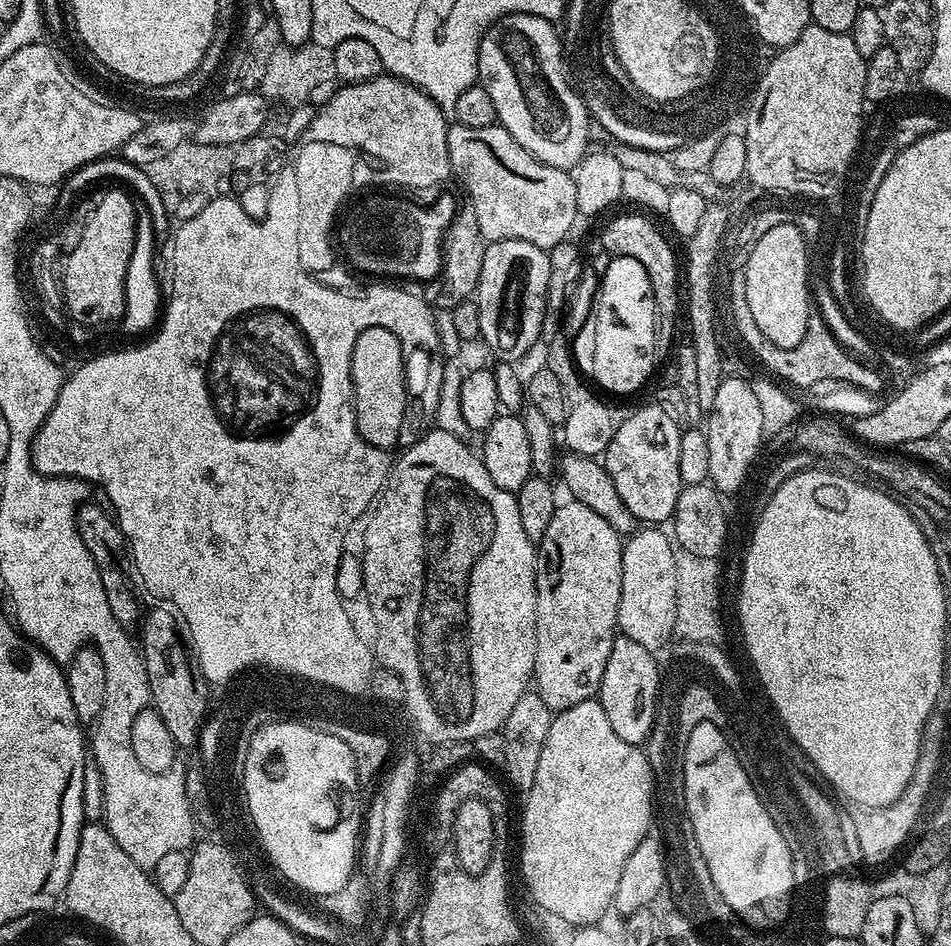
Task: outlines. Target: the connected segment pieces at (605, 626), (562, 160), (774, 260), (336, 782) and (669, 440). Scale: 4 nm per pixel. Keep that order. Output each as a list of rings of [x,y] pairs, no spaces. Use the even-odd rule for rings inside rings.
[[[573,499],[567,501],[568,504],[561,503],[557,507],[554,518],[550,518],[550,526],[546,529],[546,534],[539,542],[536,550],[536,653],[534,654],[534,677],[535,691],[539,692],[542,702],[550,706],[553,713],[566,710],[570,706],[578,706],[578,702],[586,702],[593,699],[599,693],[602,674],[606,670],[606,658],[610,658],[610,650],[618,635],[616,619],[618,618],[618,598],[622,590],[622,554],[624,545],[622,536],[600,514],[590,510],[589,506],[584,506],[581,502]]]
[[[515,12],[509,16],[503,16],[480,39],[476,75],[479,83],[484,85],[486,94],[490,94],[490,99],[496,103],[499,123],[511,134],[514,142],[518,142],[518,146],[525,148],[531,156],[538,158],[543,164],[572,170],[577,167],[590,148],[588,145],[590,115],[582,97],[569,91],[569,88],[562,88],[558,91],[552,78],[544,70],[542,56],[534,40],[562,40],[561,33],[556,27],[555,23],[546,18],[538,18],[534,14]]]
[[[792,223],[774,226],[755,239],[744,270],[746,306],[750,306],[758,330],[774,346],[793,348],[806,338],[808,315],[814,310],[814,304],[808,301],[808,272],[810,266],[804,260],[803,244]]]
[[[282,719],[279,722],[268,723],[253,734],[249,748],[246,750],[244,790],[248,799],[249,813],[252,815],[252,824],[256,835],[263,847],[263,855],[272,859],[272,864],[293,884],[304,892],[313,892],[313,897],[334,894],[342,891],[347,886],[347,880],[354,873],[358,864],[358,845],[362,840],[362,804],[360,808],[360,795],[362,789],[356,780],[354,770],[354,754],[350,754],[350,746],[339,738],[331,737],[330,734],[311,730],[308,725],[293,722],[291,719]]]
[[[652,402],[645,408],[637,407],[626,422],[619,426],[617,433],[610,438],[609,446],[602,455],[604,468],[613,479],[614,487],[622,502],[637,521],[648,526],[663,525],[663,520],[671,521],[682,489],[678,470],[678,450],[680,449],[681,428],[670,418],[670,414],[659,402]]]

